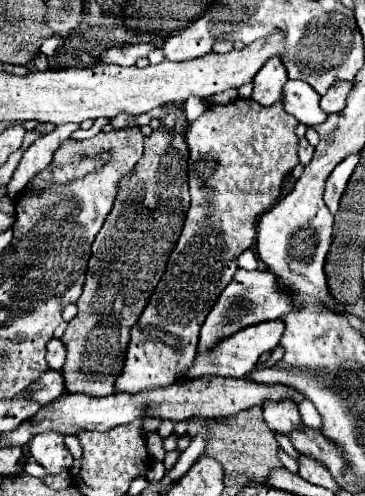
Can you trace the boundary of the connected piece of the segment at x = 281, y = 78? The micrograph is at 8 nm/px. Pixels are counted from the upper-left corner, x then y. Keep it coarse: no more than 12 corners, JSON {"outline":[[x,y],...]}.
{"outline":[[280,57],[254,77],[252,99],[270,107],[284,99],[288,81]]}

